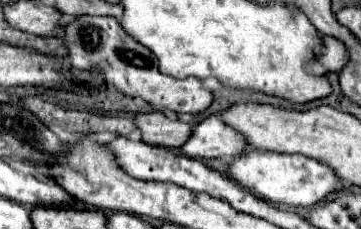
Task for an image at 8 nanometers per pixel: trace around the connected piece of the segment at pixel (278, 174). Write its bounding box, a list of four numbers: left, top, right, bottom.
[228,151,344,207]

